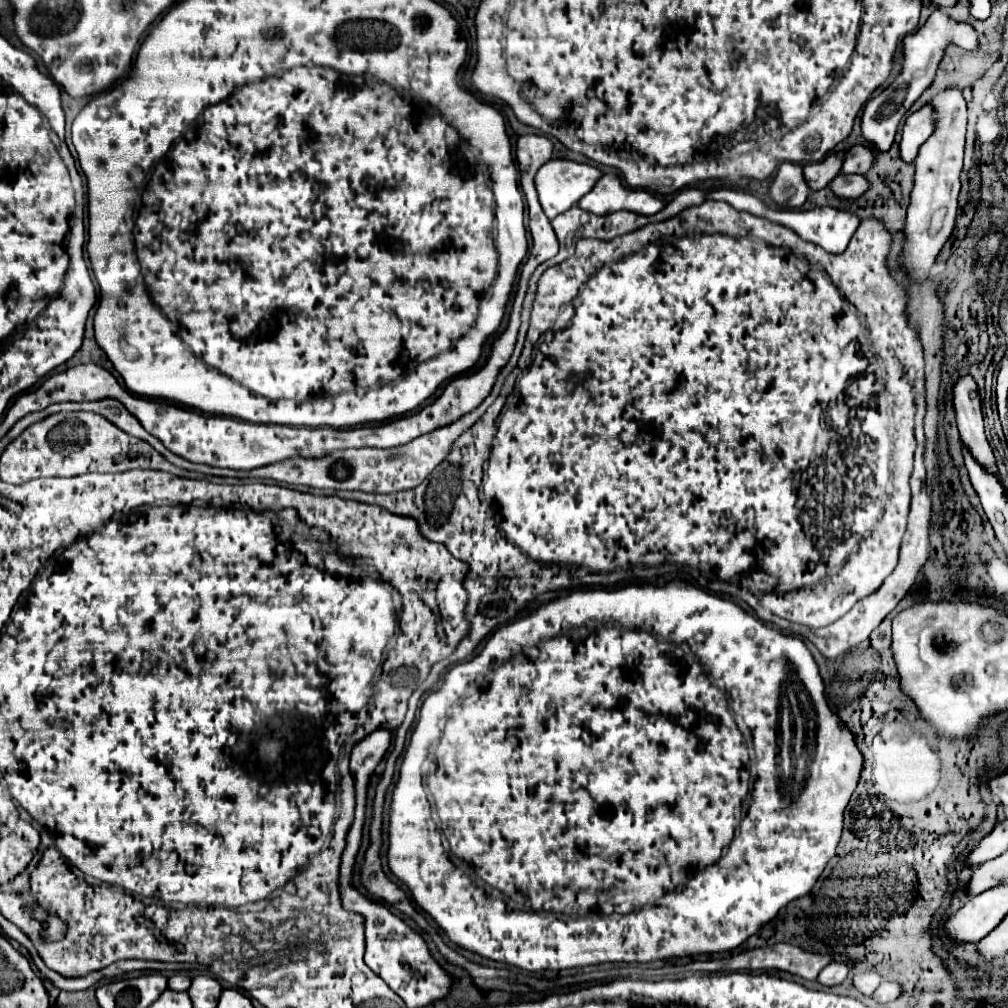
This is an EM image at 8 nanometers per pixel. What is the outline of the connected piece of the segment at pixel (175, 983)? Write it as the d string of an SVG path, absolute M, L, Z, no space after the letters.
M173 974L169 978L169 988L171 990L187 990L187 986L191 986L191 978L185 974Z

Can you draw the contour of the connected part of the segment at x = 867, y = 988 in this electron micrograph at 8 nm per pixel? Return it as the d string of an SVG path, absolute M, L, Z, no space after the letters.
M863 972L863 974L855 974L853 976L853 984L867 996L873 996L873 992L877 990L877 986L881 984L881 976L877 972Z

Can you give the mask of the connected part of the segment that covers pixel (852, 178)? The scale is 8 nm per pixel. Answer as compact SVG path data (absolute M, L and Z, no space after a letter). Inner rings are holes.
M839 174L829 186L841 198L859 198L869 190L869 182L861 174Z

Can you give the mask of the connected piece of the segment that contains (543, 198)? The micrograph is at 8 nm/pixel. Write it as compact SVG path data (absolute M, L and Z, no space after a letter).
M565 158L549 160L535 176L539 202L547 218L563 214L575 206L603 176L597 166L579 164Z

